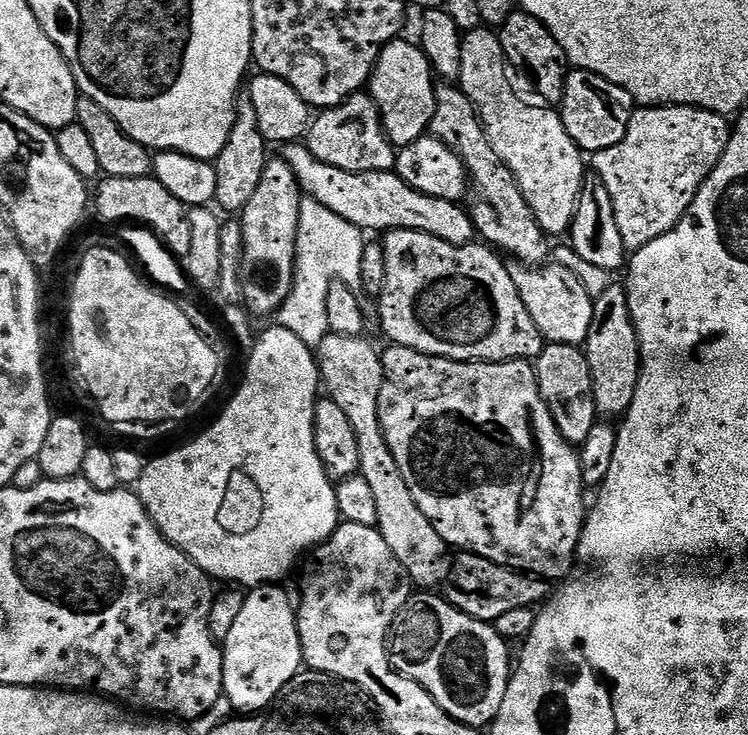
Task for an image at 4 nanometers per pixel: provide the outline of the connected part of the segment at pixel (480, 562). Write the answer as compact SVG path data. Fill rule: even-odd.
M469 555L465 560L468 561L457 572L455 569L450 576L450 584L460 592L447 593L446 599L475 620L494 622L509 610L543 605L550 595L550 584L547 580L533 578L511 568L503 568L481 556Z

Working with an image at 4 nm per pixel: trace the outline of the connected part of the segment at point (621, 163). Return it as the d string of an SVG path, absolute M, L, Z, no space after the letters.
M685 104L640 106L633 111L626 138L622 138L622 142L618 142L618 146L593 153L591 167L593 164L593 171L610 192L618 230L621 231L627 251L641 249L680 223L698 190L721 160L732 137L732 130L729 117L719 116L705 108L688 108Z

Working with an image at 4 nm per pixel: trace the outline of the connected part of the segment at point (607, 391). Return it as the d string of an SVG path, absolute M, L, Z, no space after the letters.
M614 286L606 290L606 294L595 297L594 303L596 309L586 351L594 382L596 410L601 417L620 418L628 411L630 402L634 402L634 390L638 390L640 339L630 314L628 293L623 287Z

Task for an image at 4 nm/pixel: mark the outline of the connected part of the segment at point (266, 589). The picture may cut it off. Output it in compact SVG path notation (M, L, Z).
M257 586L244 597L242 611L230 634L222 641L224 653L224 695L233 709L255 714L271 704L282 686L301 671L304 655L296 625L294 600L280 586Z

